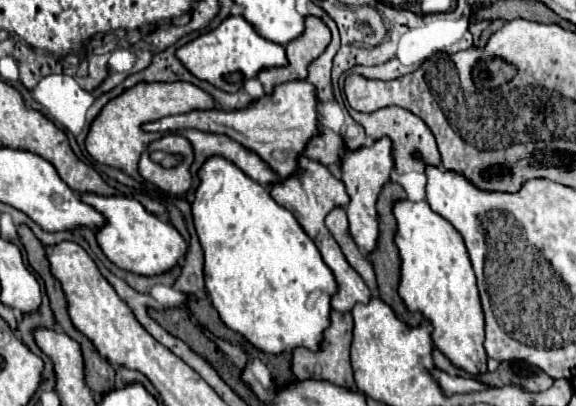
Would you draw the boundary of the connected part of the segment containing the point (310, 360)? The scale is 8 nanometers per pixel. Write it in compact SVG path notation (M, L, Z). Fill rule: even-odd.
M332 310L332 324L324 332L322 348L318 352L306 350L306 348L296 348L292 354L292 372L296 374L298 380L326 380L334 382L336 386L354 390L354 378L352 378L352 366L350 366L350 342L352 342L352 314L346 312L336 312Z

